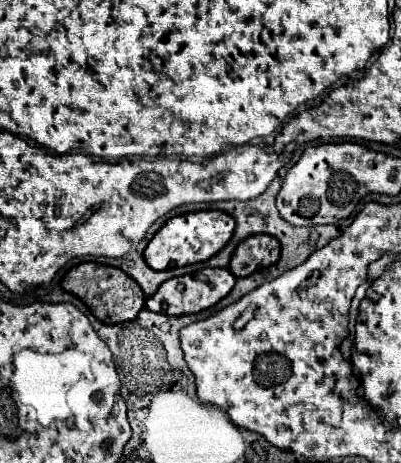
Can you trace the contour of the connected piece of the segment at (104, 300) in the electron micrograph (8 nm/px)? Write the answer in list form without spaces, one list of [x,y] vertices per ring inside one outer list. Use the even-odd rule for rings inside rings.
[[[81,263],[67,271],[67,275],[61,281],[61,287],[67,293],[77,295],[99,321],[111,323],[111,325],[133,321],[137,313],[145,307],[145,295],[141,287],[117,267],[107,267],[99,263]]]

